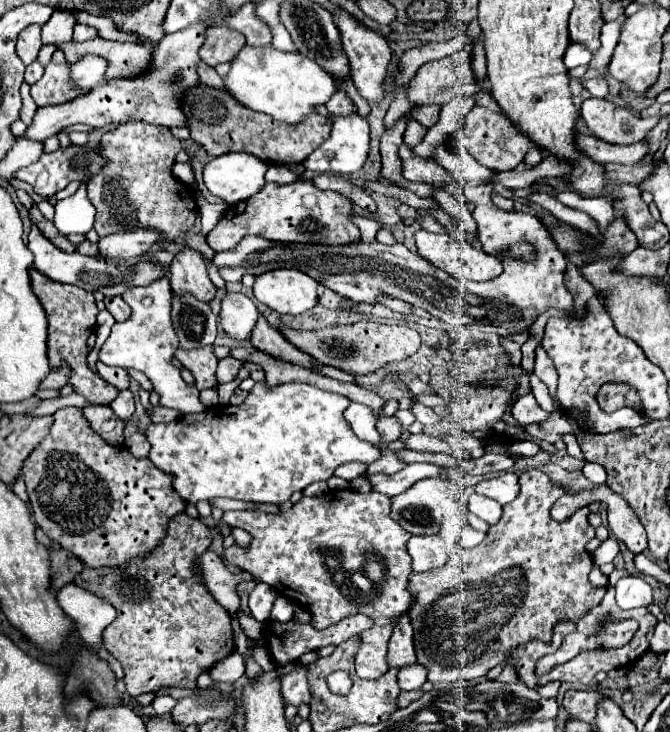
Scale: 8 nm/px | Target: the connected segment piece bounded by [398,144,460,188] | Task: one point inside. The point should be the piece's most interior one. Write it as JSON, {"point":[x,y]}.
{"point":[414,168]}

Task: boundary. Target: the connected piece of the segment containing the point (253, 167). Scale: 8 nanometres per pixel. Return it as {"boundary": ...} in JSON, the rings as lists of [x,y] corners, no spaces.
{"boundary":[[[224,154],[214,158],[204,168],[206,188],[224,200],[226,204],[244,202],[266,184],[264,174],[268,170],[266,162],[250,154]]]}

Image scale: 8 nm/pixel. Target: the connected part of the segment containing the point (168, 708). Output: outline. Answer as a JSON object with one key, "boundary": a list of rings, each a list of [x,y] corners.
{"boundary":[[[158,696],[158,698],[152,702],[152,708],[156,710],[158,716],[166,716],[166,714],[170,714],[170,712],[174,710],[176,704],[178,704],[176,698],[170,698],[170,696]]]}

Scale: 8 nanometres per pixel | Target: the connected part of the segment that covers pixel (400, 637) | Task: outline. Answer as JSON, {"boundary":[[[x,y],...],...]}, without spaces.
{"boundary":[[[400,618],[400,626],[396,626],[392,634],[392,642],[388,646],[388,666],[390,668],[404,668],[416,664],[416,652],[412,642],[412,626],[408,618]]]}

